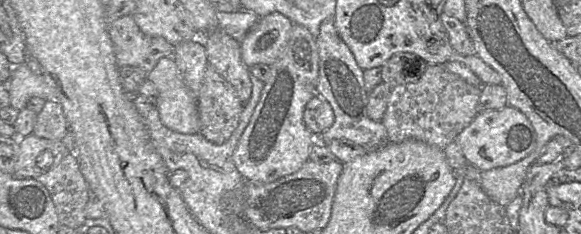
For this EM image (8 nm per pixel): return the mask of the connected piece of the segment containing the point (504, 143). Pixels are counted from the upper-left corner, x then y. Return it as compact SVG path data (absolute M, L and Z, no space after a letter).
M509 105L500 109L480 111L473 120L457 135L455 141L460 146L467 164L479 171L505 167L526 157L535 147L536 133L529 119L518 109Z

